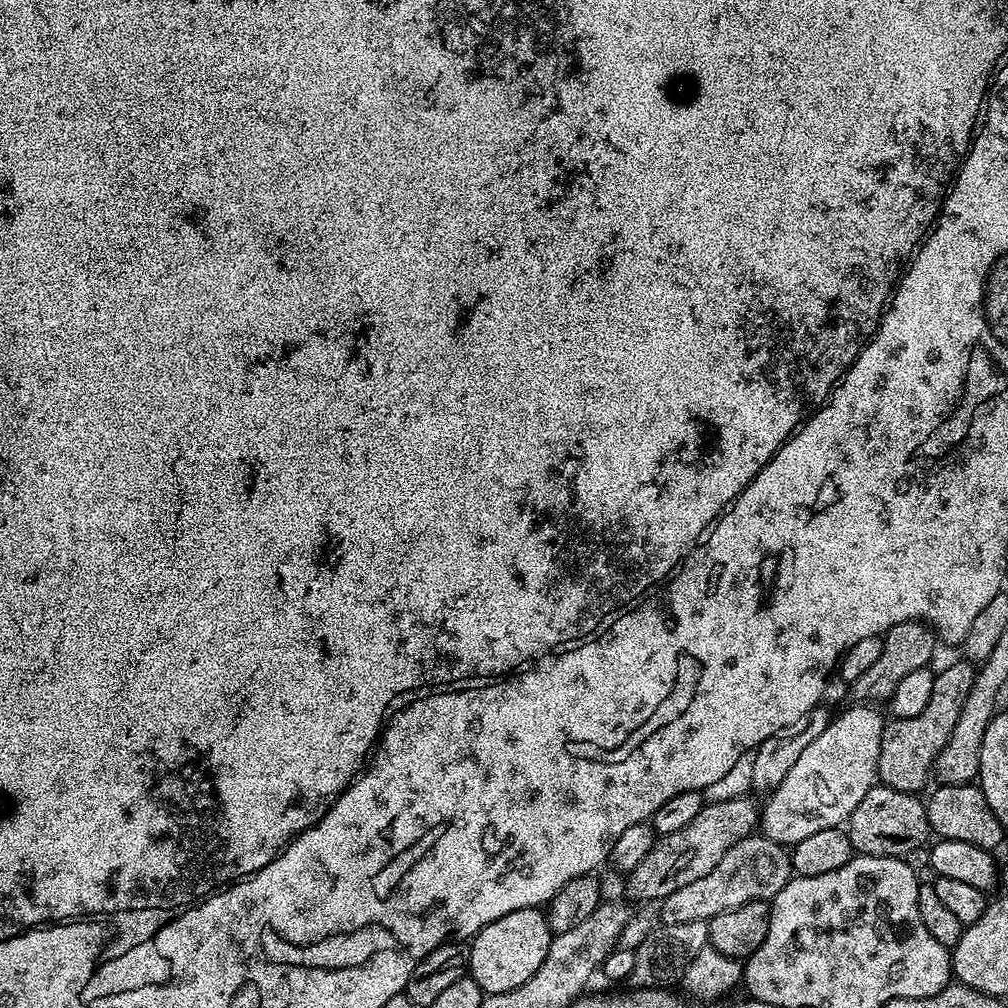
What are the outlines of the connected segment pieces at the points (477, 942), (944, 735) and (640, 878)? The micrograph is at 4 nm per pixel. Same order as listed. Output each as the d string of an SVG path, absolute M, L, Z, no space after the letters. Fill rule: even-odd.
M523 908L502 914L502 918L490 922L471 937L468 972L489 996L514 990L538 974L538 966L542 966L542 962L546 962L546 954L550 954L553 935L548 917L540 908Z
M960 658L957 664L937 671L934 675L934 694L930 694L930 702L922 714L914 714L914 718L889 719L882 730L882 746L878 750L879 783L894 790L920 794L925 791L924 783L933 775L934 765L942 746L950 738L954 726L958 722L958 714L972 689L977 669L967 659Z
M744 796L716 800L713 804L712 801L705 803L704 808L698 812L698 818L694 818L694 822L682 826L682 830L674 830L674 834L659 837L650 854L646 854L646 858L642 858L642 862L638 862L638 866L634 866L634 870L627 873L629 896L627 899L659 902L674 894L674 890L681 886L687 886L697 878L710 874L710 870L714 870L714 866L722 862L730 846L738 846L742 838L757 831L760 813L758 804Z

